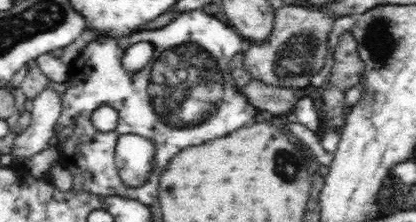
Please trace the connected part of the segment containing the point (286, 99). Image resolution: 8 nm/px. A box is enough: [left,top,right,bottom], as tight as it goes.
[241,78,296,117]

